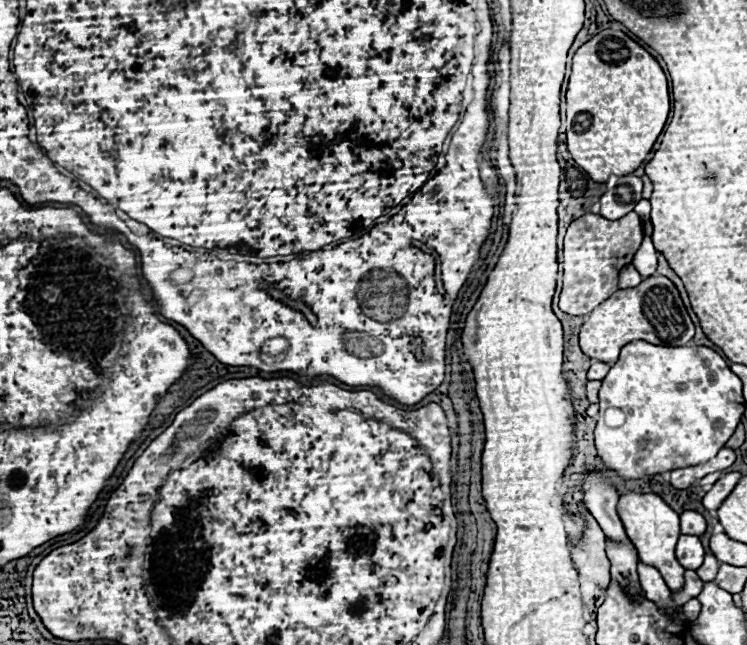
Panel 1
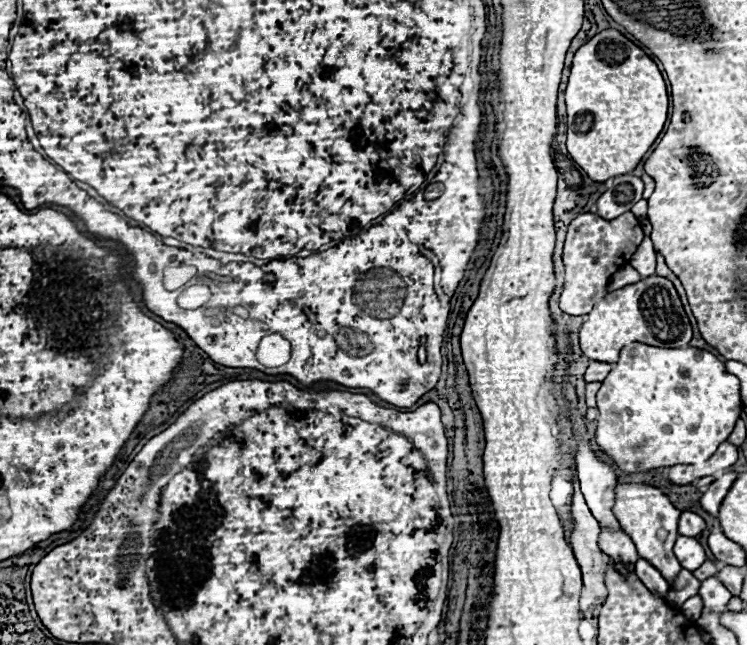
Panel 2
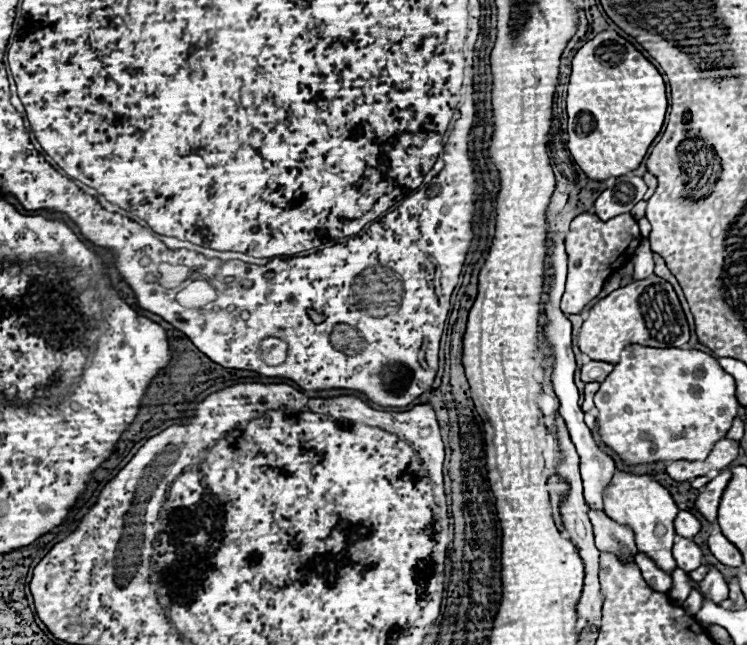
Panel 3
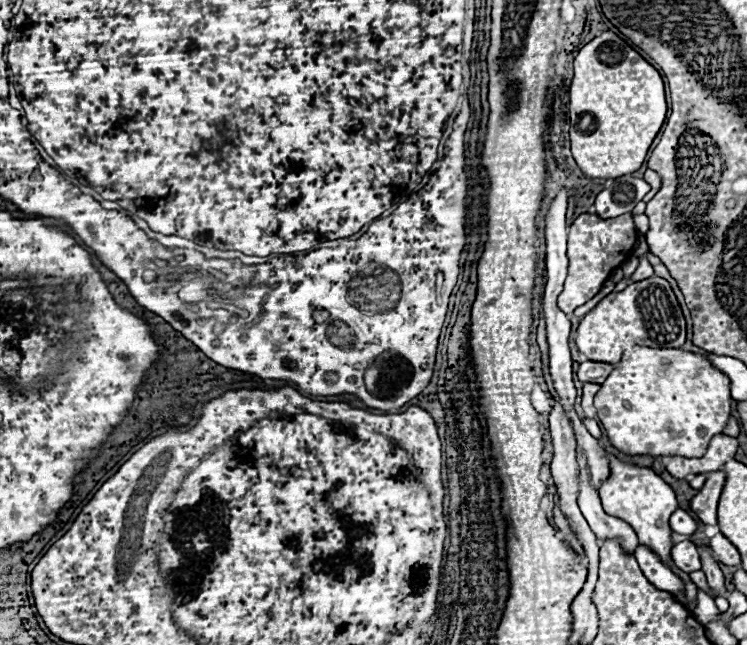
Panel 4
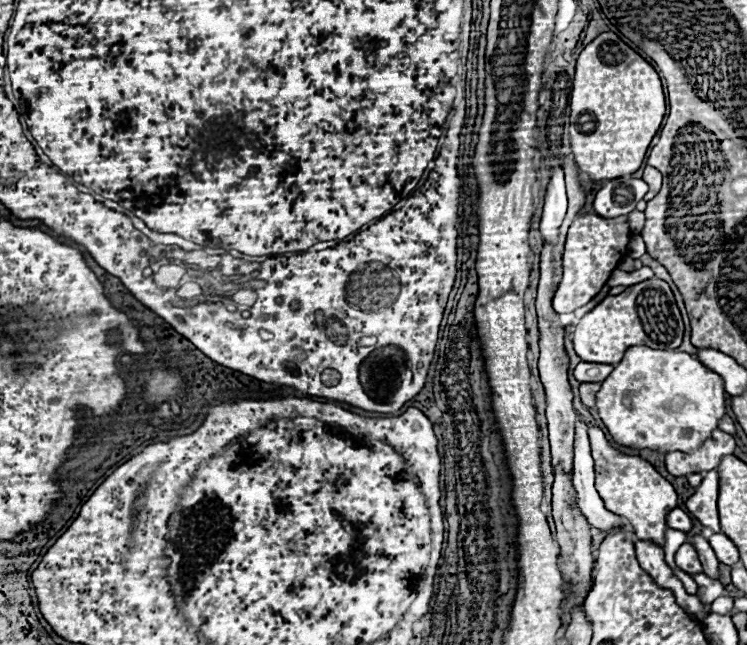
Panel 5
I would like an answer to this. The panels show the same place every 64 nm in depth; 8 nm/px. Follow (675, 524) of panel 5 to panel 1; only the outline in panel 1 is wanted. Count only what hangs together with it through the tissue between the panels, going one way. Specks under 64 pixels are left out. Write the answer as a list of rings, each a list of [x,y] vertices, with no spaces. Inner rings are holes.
[[[686,510],[680,514],[680,530],[682,532],[690,532],[690,536],[700,536],[706,532],[706,520],[702,514],[694,512],[694,510]]]

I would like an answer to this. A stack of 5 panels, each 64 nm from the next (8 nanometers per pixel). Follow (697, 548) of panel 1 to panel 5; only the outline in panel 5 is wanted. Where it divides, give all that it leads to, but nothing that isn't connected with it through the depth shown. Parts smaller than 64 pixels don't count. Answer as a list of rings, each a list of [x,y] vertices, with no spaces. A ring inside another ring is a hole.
[[[686,542],[686,544],[682,544],[678,548],[678,552],[676,552],[676,566],[682,568],[684,572],[688,572],[688,574],[702,572],[702,564],[700,564],[698,554],[696,554],[696,550],[694,550],[692,544]]]

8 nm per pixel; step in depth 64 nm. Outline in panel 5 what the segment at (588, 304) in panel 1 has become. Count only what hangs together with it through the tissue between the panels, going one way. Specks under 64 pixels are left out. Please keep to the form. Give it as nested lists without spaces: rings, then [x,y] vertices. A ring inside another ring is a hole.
[[[584,214],[572,222],[568,228],[568,240],[562,258],[562,280],[552,300],[558,314],[574,312],[576,308],[588,304],[602,290],[614,268],[622,258],[626,258],[630,236],[632,232],[628,228],[628,216],[602,218],[598,214]]]

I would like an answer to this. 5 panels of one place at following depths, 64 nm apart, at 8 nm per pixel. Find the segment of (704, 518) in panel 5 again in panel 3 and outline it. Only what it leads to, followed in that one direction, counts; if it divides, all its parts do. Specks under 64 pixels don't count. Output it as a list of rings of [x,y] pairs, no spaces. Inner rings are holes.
[[[722,470],[716,478],[712,478],[704,490],[698,494],[696,498],[696,510],[708,520],[708,522],[716,522],[716,512],[718,512],[718,504],[722,498],[722,492],[726,488],[730,480],[730,472]]]

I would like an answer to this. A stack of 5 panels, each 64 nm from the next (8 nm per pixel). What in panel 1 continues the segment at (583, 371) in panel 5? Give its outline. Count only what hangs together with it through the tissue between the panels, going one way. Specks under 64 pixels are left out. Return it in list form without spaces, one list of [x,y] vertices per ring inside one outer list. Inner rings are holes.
[[[594,360],[592,366],[590,366],[590,370],[588,370],[588,380],[602,380],[608,370],[610,370],[610,364]]]

